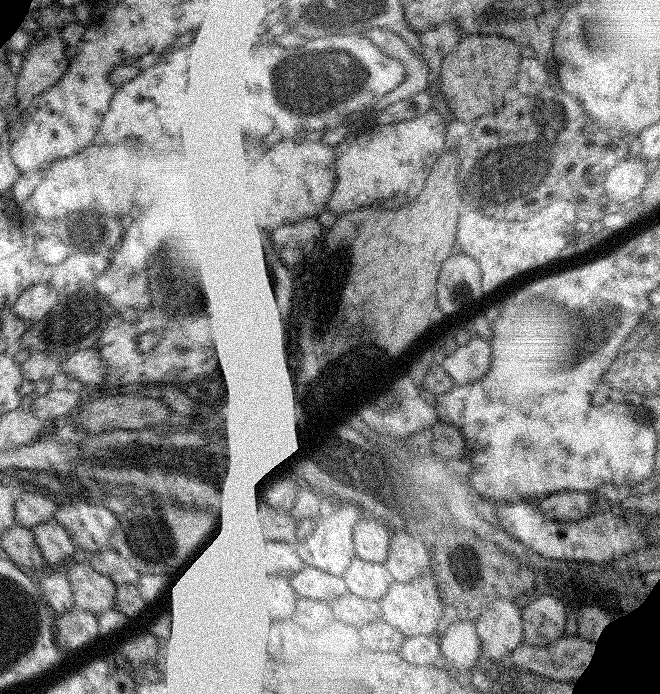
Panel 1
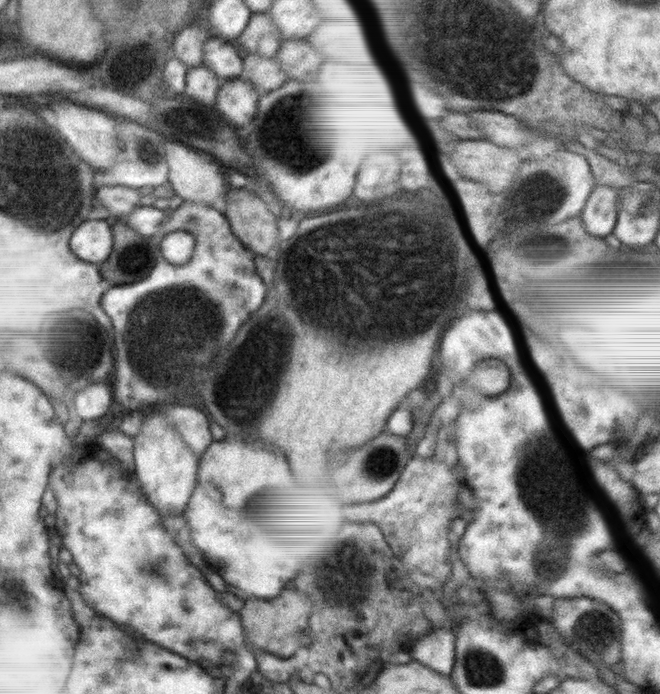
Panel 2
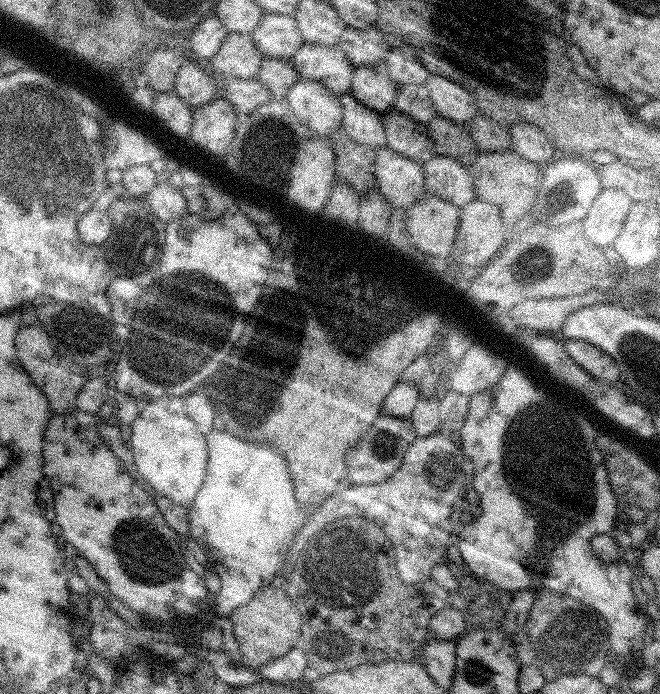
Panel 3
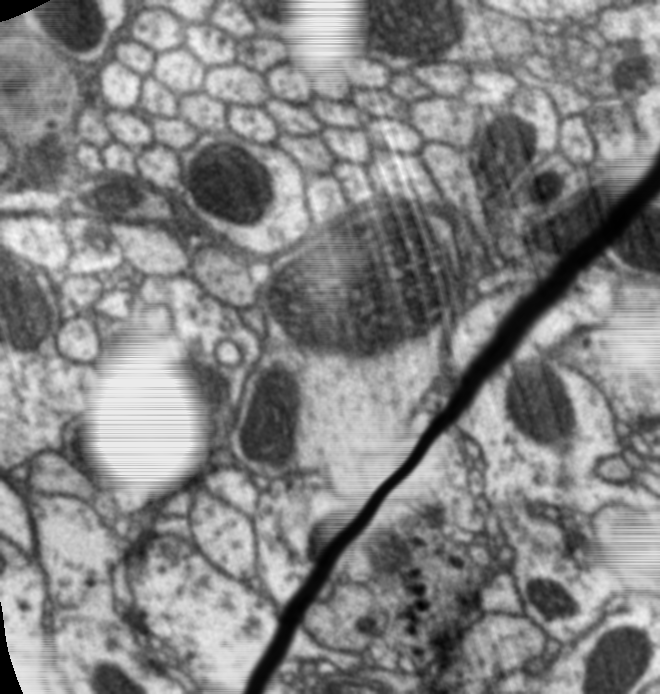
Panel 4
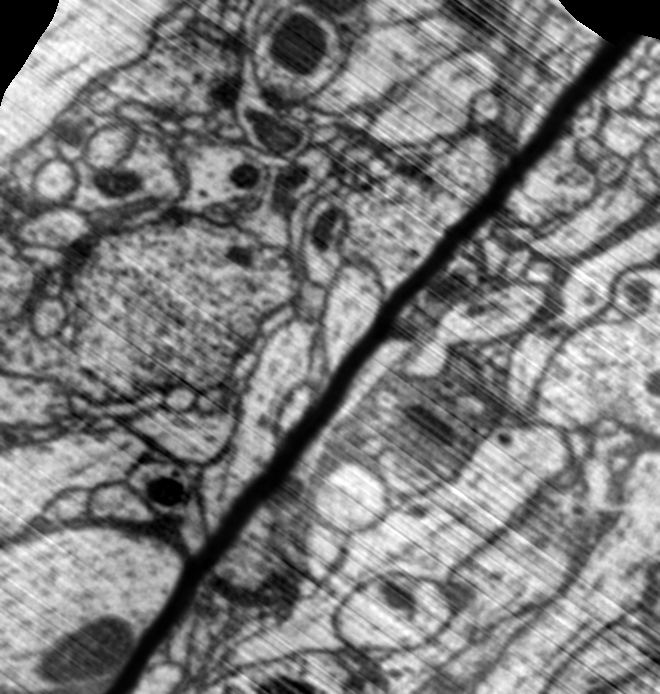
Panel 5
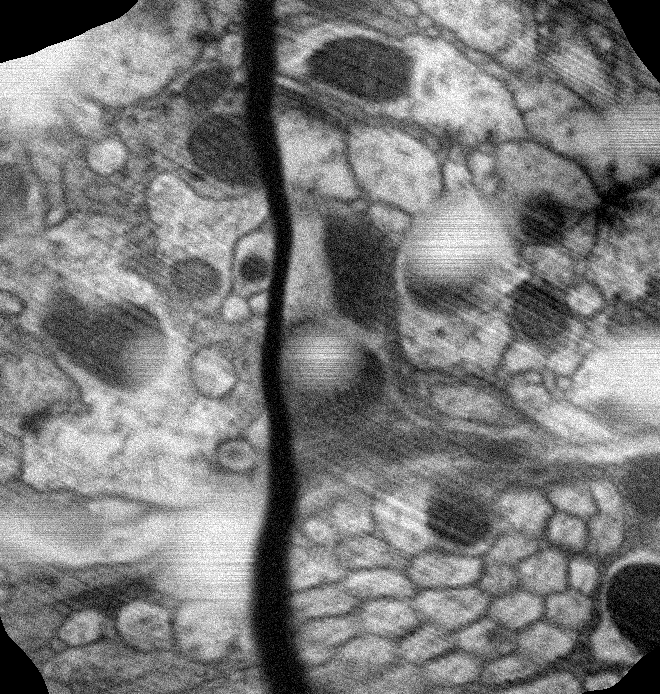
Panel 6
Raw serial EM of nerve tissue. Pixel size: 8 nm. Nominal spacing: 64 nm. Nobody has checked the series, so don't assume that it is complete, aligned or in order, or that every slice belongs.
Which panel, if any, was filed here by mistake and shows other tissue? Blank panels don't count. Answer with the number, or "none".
5

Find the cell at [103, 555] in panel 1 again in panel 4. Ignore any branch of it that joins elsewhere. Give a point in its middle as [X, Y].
[173, 134]

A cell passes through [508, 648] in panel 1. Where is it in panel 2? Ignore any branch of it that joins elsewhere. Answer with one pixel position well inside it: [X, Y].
[598, 216]

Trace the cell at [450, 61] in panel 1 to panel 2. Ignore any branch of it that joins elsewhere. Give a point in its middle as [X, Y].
[280, 627]

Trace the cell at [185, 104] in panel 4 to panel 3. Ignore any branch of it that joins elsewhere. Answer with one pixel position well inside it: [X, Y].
[278, 75]

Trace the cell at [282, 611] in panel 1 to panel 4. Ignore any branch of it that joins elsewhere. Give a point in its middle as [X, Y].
[286, 83]

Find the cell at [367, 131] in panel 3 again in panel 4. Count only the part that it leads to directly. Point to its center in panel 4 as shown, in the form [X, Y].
[291, 120]

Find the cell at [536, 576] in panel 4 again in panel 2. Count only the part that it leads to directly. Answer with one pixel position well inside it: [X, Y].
[497, 664]

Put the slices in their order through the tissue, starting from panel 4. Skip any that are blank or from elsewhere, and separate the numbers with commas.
4, 2, 3, 6, 1

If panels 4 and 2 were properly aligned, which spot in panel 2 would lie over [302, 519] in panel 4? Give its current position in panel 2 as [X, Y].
[246, 479]

